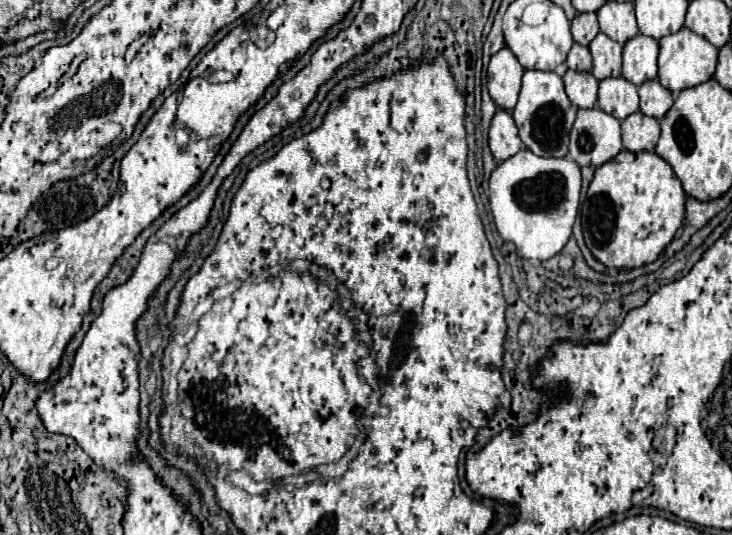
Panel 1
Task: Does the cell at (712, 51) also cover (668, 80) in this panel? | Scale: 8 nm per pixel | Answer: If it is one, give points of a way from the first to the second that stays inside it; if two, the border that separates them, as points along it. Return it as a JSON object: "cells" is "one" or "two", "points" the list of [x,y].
{"cells":"one","points":[[696,55],[680,69]]}

